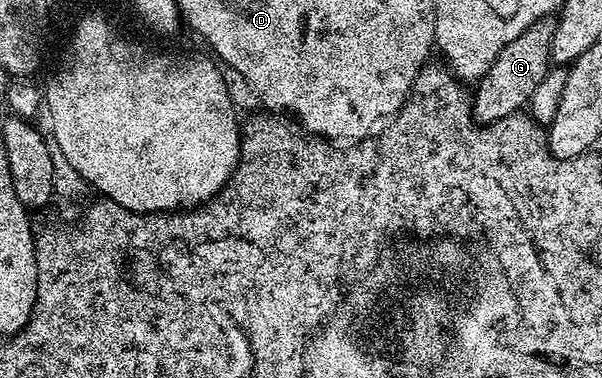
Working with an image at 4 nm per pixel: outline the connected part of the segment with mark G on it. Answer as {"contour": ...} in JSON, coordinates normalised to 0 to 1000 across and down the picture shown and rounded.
{"contour":[[[912,50],[894,53],[824,143],[824,164],[811,175],[801,209],[792,214],[789,233],[794,235],[784,243],[784,294],[792,325],[802,331],[836,317],[865,299],[879,278],[890,228],[904,217],[904,196],[917,175],[914,103],[919,87],[920,66]]]}

